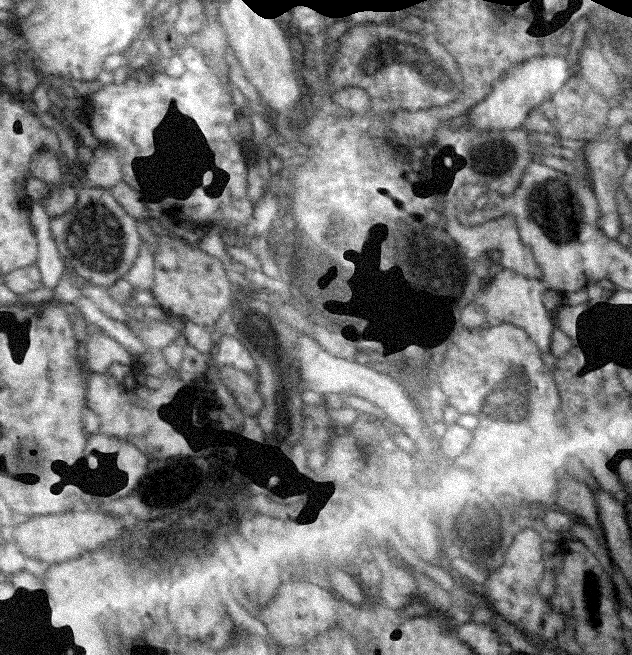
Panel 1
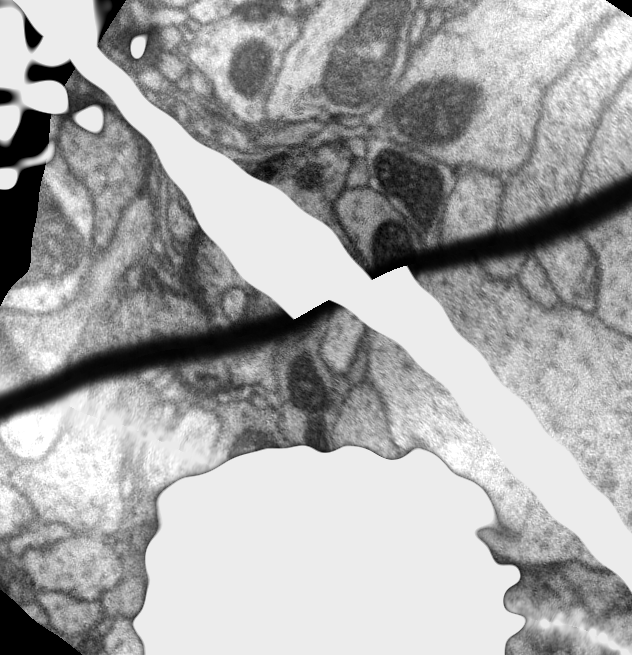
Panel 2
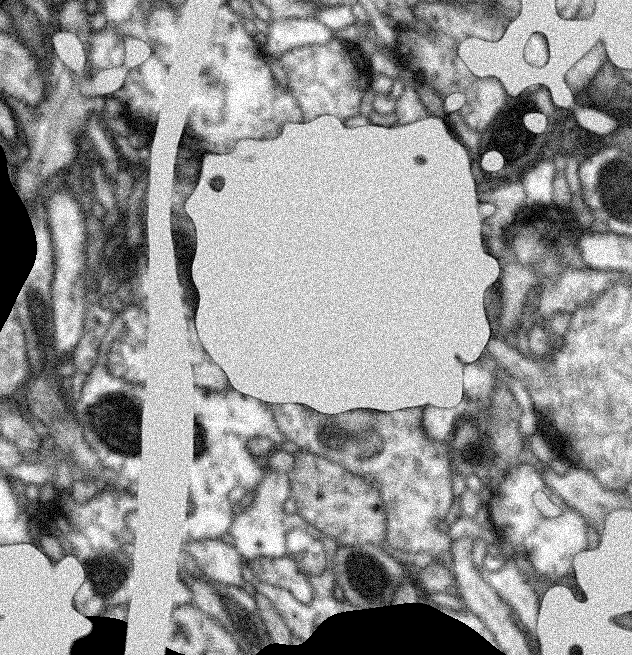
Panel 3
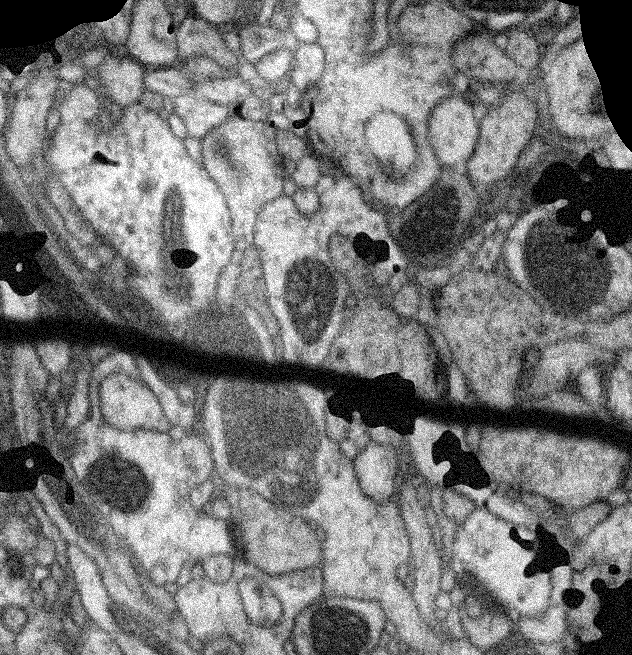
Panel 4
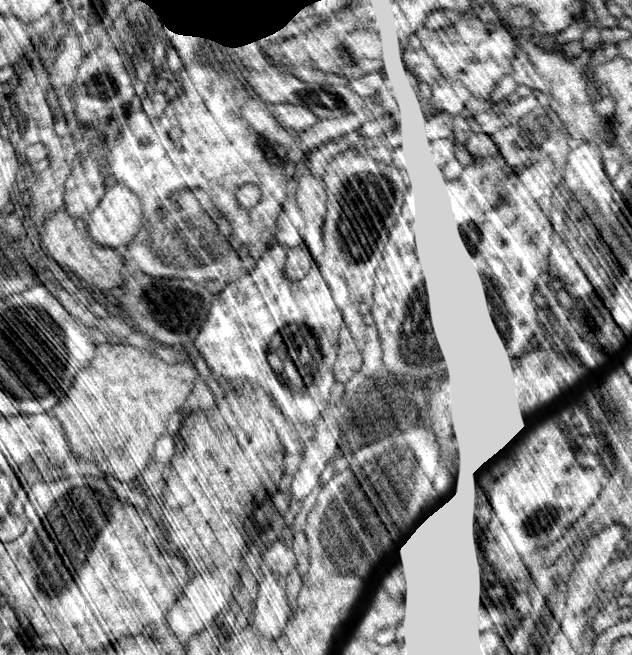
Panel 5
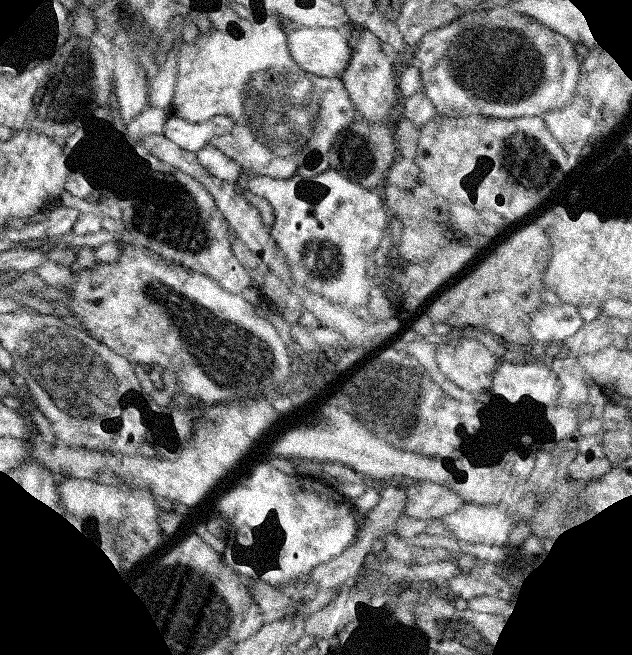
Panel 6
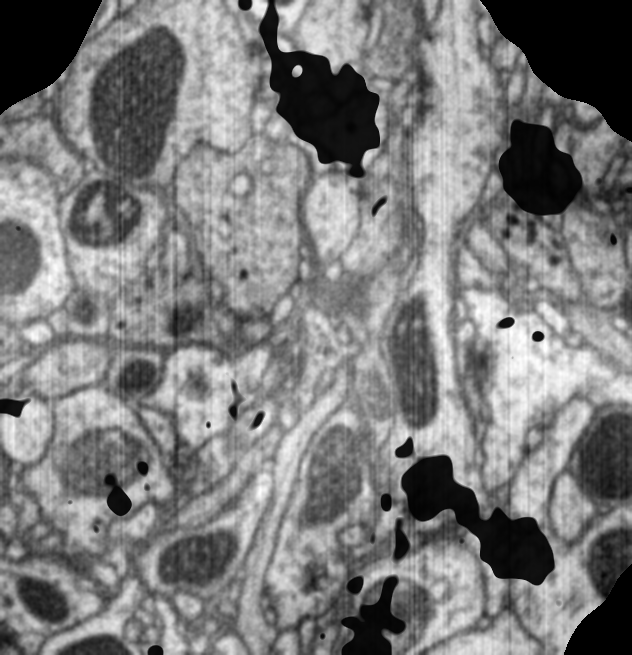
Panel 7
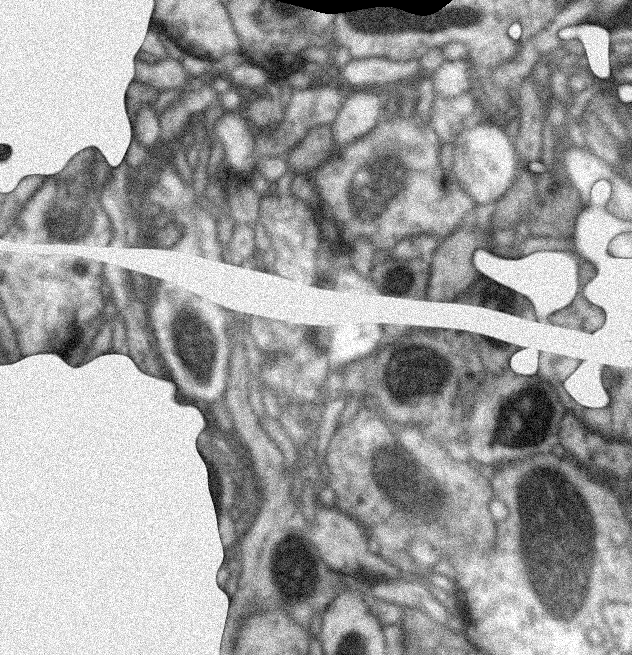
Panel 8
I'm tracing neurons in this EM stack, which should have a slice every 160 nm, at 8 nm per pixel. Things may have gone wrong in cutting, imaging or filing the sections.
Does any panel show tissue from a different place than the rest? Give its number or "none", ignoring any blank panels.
2

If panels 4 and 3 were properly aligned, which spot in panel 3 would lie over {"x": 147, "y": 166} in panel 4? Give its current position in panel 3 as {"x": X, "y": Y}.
{"x": 218, "y": 71}

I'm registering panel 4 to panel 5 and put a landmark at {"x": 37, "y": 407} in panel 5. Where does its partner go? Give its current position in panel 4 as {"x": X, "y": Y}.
{"x": 578, "y": 321}

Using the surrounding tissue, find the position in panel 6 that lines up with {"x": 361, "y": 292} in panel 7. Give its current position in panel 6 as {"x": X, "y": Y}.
{"x": 390, "y": 385}

